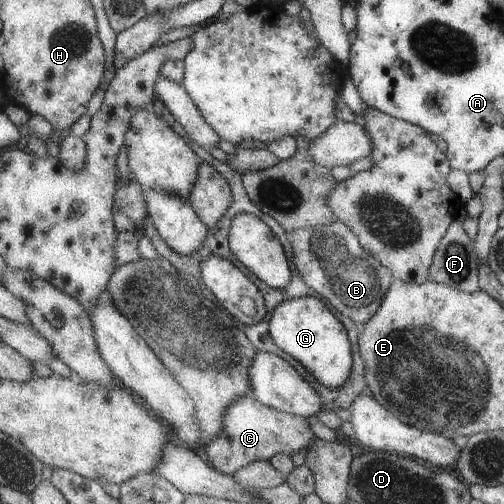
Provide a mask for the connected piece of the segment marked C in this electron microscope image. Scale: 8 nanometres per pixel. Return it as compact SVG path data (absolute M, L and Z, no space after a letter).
M241 396L231 402L221 416L221 424L223 428L219 436L208 441L203 453L209 465L226 475L232 475L238 468L252 462L267 461L274 454L283 453L289 456L291 452L305 450L314 438L307 419L269 408L249 396Z

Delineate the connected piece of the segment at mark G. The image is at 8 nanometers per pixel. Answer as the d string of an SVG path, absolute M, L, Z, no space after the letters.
M289 296L271 311L268 334L279 350L299 362L307 374L313 375L312 382L317 381L321 386L335 388L339 384L343 386L349 378L352 356L346 327L326 302L315 297Z

